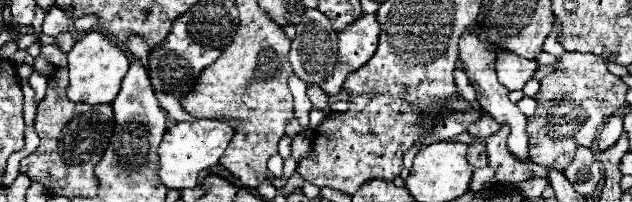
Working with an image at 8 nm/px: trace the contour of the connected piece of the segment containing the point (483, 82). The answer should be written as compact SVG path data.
M465 31L459 39L459 59L463 63L463 69L467 71L467 77L477 93L477 101L483 109L487 109L493 119L497 119L497 123L507 123L511 127L511 135L507 139L507 147L509 151L513 151L513 155L517 155L521 161L529 161L527 157L527 131L525 131L525 121L527 117L521 113L521 109L509 101L509 91L505 91L505 87L501 87L497 75L495 75L495 51L489 43L481 41L479 33L471 33Z

